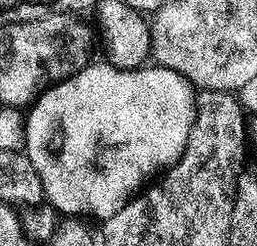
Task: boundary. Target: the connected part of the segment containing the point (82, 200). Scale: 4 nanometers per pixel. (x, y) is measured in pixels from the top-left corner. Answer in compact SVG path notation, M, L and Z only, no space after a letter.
M90 63L77 74L50 84L28 106L23 151L39 171L45 201L53 204L58 214L69 213L65 215L73 219L98 217L103 223L183 155L197 114L194 86L175 71L149 68L116 69L108 63Z

